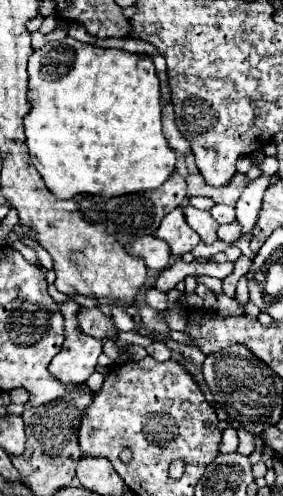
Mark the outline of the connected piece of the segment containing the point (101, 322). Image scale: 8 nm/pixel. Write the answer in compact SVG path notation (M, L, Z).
M80 307L76 319L80 323L80 329L84 333L96 337L96 339L102 339L104 335L116 337L116 333L118 333L116 327L114 327L114 323L110 321L110 317L106 317L98 307L92 307L92 309Z

